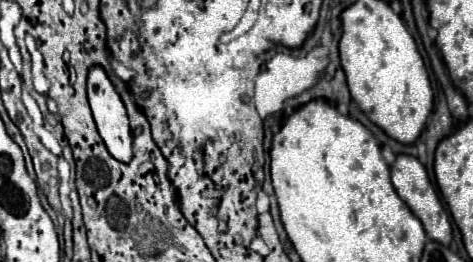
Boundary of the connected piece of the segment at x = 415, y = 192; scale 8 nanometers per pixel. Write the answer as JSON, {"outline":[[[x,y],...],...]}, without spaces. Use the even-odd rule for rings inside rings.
{"outline":[[[397,156],[395,164],[391,166],[391,182],[399,194],[399,198],[411,208],[411,212],[421,220],[427,236],[443,246],[449,246],[451,244],[451,238],[453,238],[453,232],[451,232],[451,222],[449,222],[449,214],[443,206],[443,202],[439,200],[435,188],[431,186],[429,182],[429,176],[427,176],[427,170],[423,168],[423,164],[413,158],[413,156]]]}

